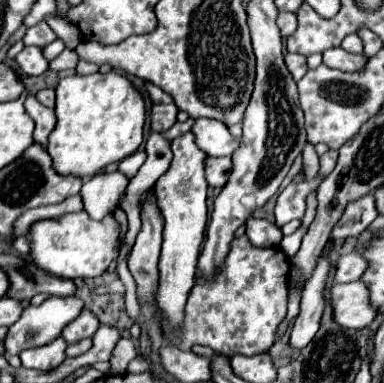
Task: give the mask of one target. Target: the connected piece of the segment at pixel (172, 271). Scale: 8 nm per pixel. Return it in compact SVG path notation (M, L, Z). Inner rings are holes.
M192 132L180 138L174 138L172 152L174 152L174 160L170 168L156 182L158 204L166 220L162 254L160 254L160 264L158 264L160 290L158 290L156 302L158 302L158 308L164 312L164 316L168 318L170 326L178 326L182 320L186 298L190 294L190 288L194 286L192 276L196 276L196 262L200 256L200 244L204 240L208 182L204 178L204 166L202 166L206 154L196 146Z

